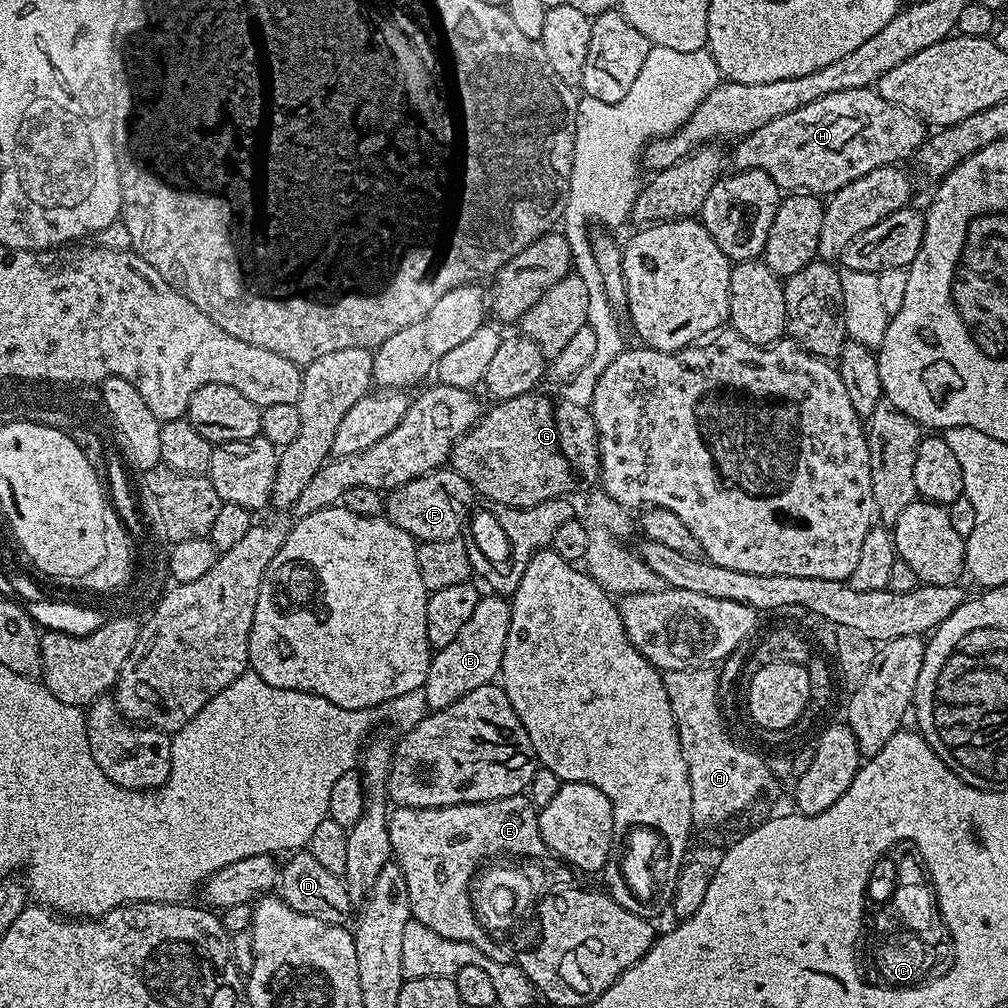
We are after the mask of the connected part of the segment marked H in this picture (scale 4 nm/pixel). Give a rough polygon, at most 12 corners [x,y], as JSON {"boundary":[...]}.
{"boundary":[[872,88],[743,137],[732,168],[827,198],[915,157],[925,121]]}

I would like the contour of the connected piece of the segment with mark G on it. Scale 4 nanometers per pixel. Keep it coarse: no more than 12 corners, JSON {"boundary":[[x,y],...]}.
{"boundary":[[535,391],[493,403],[452,471],[501,509],[600,479],[591,411]]}

